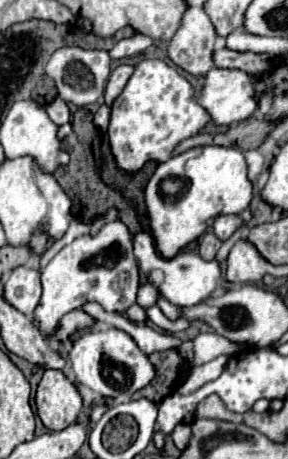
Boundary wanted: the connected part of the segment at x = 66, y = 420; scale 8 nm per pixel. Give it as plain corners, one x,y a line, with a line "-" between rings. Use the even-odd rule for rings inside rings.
44,368
36,390
36,410
48,430
62,430
76,422
82,410
82,396
62,370

